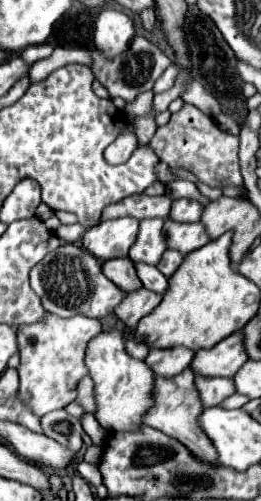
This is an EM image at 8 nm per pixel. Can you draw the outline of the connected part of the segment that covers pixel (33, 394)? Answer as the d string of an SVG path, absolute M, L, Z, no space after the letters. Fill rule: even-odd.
M45 315L45 321L37 325L21 325L19 327L19 343L21 343L21 365L19 365L19 397L29 403L37 417L45 413L65 409L77 397L79 381L89 375L85 365L85 349L91 337L95 337L103 329L99 319L91 319L85 315L75 315L69 319Z

